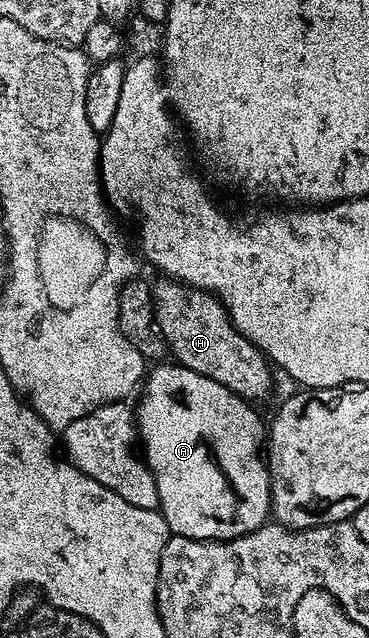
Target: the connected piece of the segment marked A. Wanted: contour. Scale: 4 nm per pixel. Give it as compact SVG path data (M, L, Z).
M171 363L172 365L160 365L156 370L149 372L145 376L142 382L142 393L144 389L144 398L140 402L135 402L134 412L136 415L136 432L138 434L139 444L142 446L142 456L147 461L150 471L154 475L154 483L158 483L158 499L160 500L160 507L158 512L164 516L166 523L168 524L169 534L178 537L189 537L195 541L233 541L235 537L244 537L248 533L254 532L255 529L261 529L262 526L269 520L270 510L272 508L272 478L268 476L268 467L265 458L262 456L262 442L266 437L266 425L265 422L260 422L260 417L255 413L253 406L249 402L245 401L243 397L240 397L234 391L230 391L222 383L214 383L214 379L206 379L206 375L198 375L198 371L190 371L190 367L179 363Z

